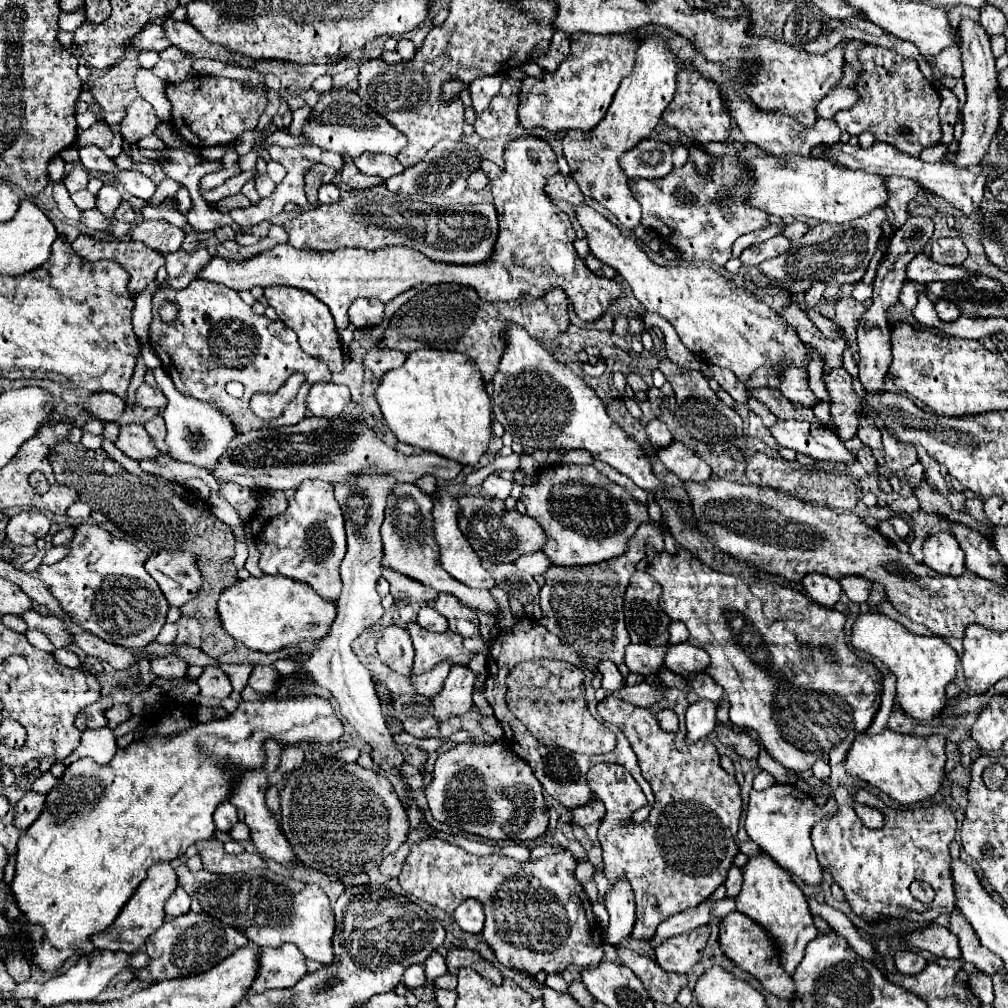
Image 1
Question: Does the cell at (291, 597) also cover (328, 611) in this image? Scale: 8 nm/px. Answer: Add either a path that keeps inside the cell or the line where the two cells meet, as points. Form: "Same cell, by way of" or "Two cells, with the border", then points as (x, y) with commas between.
Same cell, by way of (308, 608)

